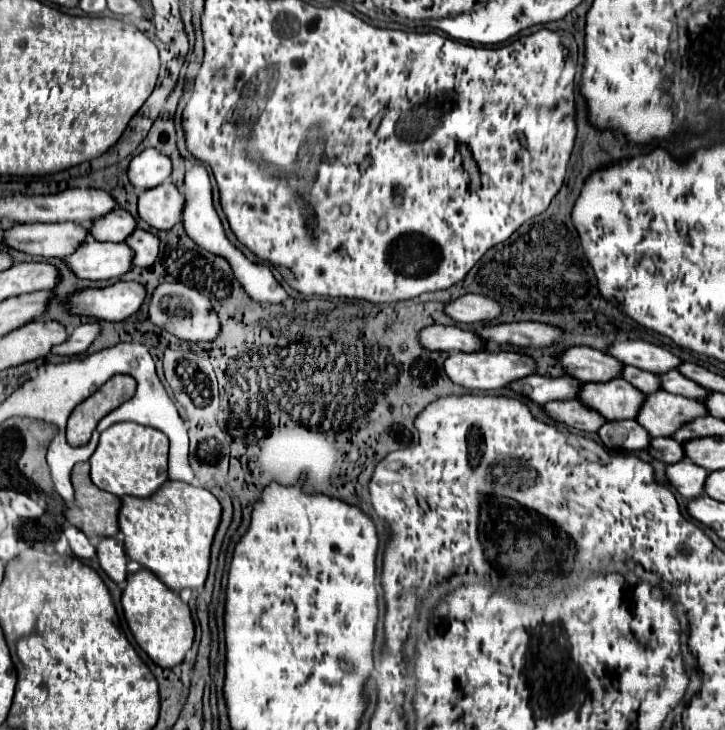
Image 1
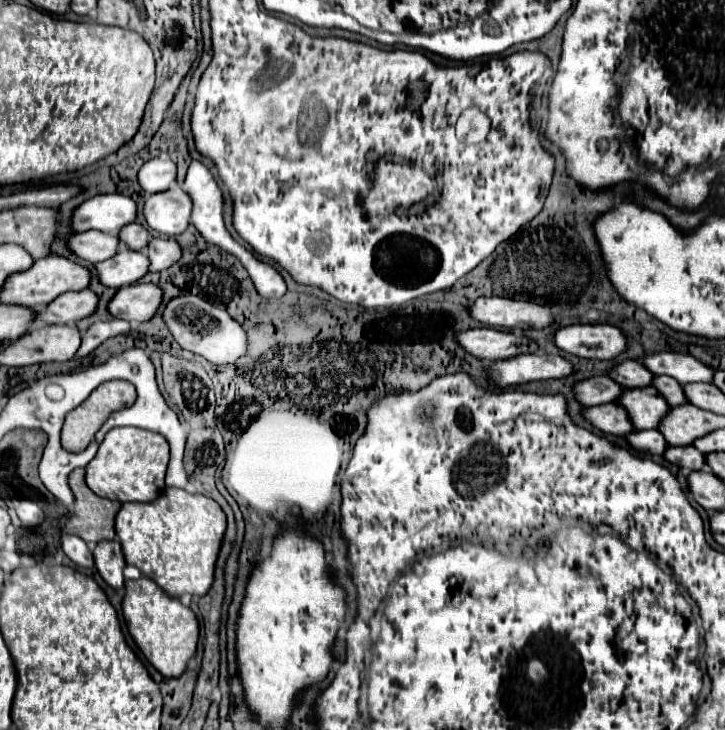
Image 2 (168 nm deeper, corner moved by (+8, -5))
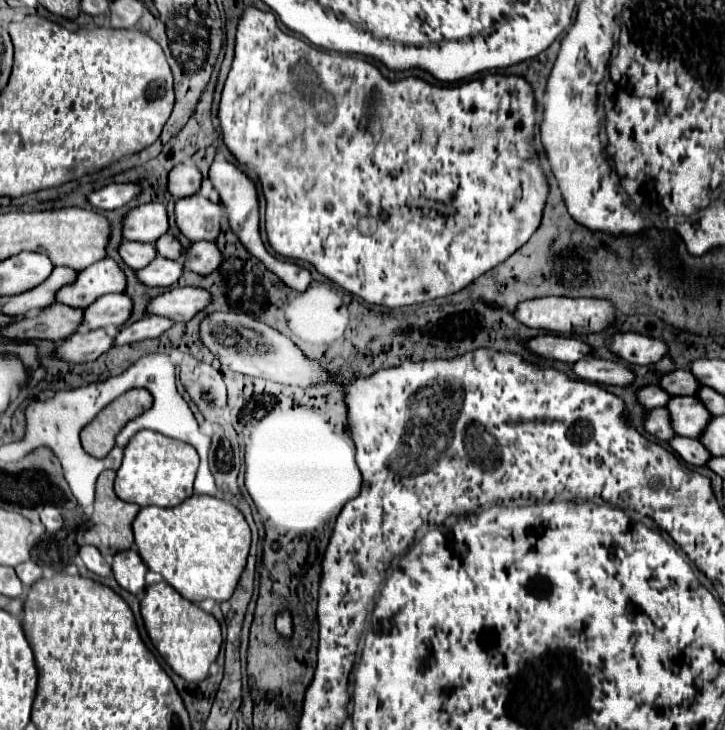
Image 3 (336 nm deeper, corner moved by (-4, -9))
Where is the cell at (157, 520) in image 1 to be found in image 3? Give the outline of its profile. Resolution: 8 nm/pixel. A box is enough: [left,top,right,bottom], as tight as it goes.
[134,494,252,602]

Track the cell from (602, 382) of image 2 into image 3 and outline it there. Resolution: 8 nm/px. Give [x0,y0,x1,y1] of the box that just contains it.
[638,386,670,410]

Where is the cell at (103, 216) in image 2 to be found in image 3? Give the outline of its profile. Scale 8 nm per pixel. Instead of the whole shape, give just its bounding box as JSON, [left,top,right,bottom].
[124,204,170,242]

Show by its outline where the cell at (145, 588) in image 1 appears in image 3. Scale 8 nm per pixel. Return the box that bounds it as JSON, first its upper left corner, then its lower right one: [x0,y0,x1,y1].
[140,582,222,682]

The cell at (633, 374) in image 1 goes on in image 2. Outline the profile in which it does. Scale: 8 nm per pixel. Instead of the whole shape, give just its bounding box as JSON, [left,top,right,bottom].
[652,376,686,406]

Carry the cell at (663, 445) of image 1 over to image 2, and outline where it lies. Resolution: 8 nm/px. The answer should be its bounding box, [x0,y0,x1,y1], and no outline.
[664,446,704,472]

